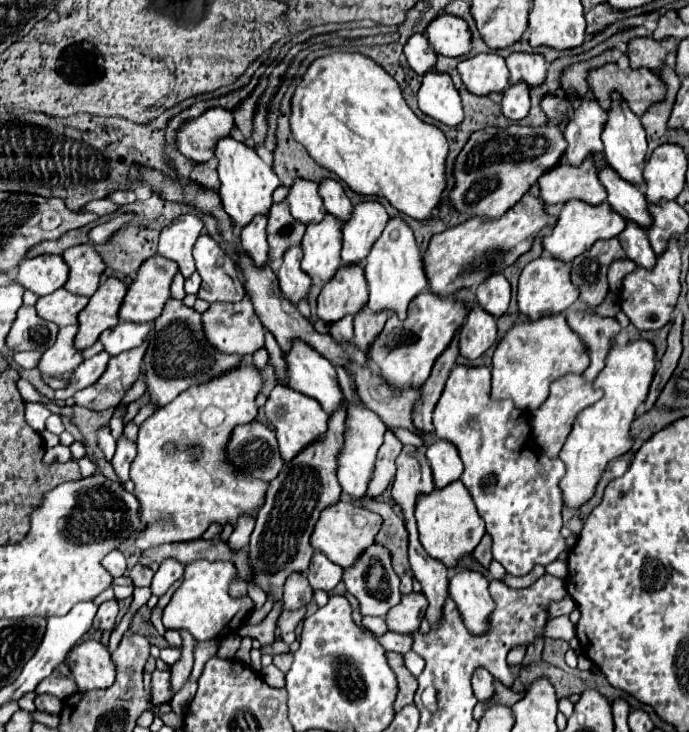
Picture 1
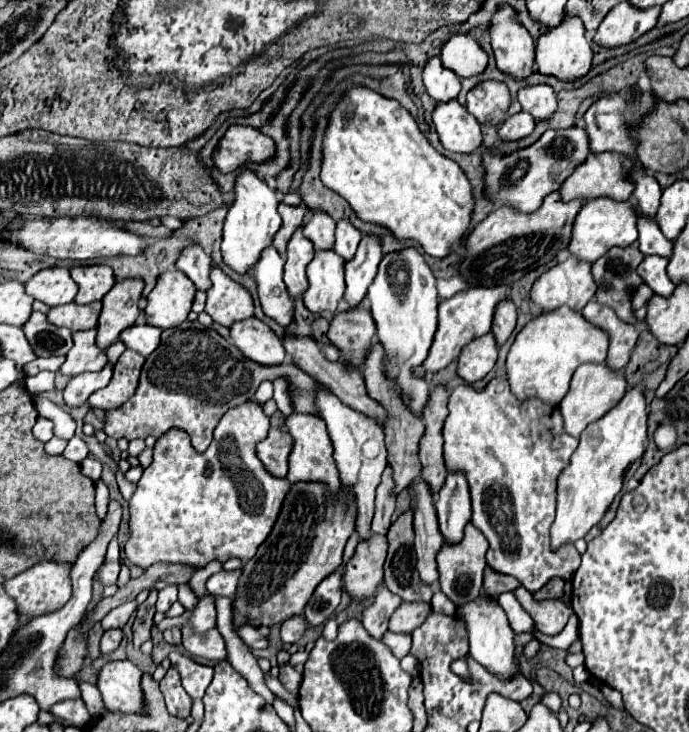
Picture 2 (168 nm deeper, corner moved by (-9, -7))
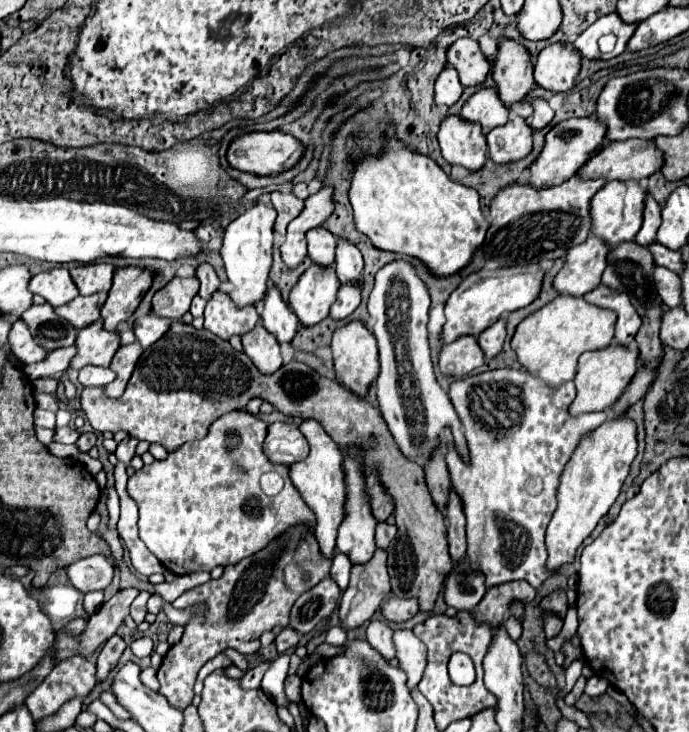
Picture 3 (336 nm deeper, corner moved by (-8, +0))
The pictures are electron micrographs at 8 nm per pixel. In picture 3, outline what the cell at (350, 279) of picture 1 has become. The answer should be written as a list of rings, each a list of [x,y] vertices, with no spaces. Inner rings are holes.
[[[355,320],[355,322],[349,322],[347,326],[335,330],[331,350],[333,350],[333,362],[335,362],[335,380],[343,386],[349,386],[353,390],[353,394],[367,398],[367,392],[379,372],[375,336],[365,328],[363,322]]]

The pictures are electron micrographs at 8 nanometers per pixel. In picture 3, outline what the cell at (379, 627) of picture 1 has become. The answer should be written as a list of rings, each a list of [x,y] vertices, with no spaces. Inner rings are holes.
[[[397,630],[393,634],[393,642],[397,648],[399,668],[403,672],[407,672],[409,692],[413,692],[413,688],[419,684],[425,664],[427,664],[427,648],[411,630]]]

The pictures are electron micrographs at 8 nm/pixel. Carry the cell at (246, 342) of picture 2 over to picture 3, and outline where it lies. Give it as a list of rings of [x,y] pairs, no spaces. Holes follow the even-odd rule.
[[[261,324],[243,334],[243,350],[253,360],[259,372],[273,374],[281,366],[279,342]]]

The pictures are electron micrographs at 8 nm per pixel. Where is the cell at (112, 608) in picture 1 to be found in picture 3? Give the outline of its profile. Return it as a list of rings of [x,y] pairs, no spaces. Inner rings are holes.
[[[111,636],[105,642],[105,646],[103,646],[103,650],[101,650],[99,658],[97,658],[97,682],[105,682],[107,680],[109,672],[117,666],[117,662],[119,662],[125,646],[127,644],[119,636]]]

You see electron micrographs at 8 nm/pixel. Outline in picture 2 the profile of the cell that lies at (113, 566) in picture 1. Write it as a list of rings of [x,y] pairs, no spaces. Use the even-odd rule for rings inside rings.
[[[112,561],[100,569],[100,579],[104,581],[104,585],[114,585],[118,579],[118,573],[120,573],[120,563]]]

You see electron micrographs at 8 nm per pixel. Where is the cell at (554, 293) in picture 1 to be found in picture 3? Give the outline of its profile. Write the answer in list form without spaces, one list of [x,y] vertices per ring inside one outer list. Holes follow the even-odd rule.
[[[593,234],[579,246],[567,252],[563,270],[557,274],[553,286],[559,294],[583,296],[601,284],[601,274],[607,264],[609,246]]]

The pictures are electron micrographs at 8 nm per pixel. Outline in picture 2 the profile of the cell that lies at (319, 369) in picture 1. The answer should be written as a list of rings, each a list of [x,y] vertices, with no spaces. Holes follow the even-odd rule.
[[[318,385],[318,391],[314,393],[314,397],[316,397],[318,413],[326,421],[330,439],[334,443],[334,461],[340,471],[340,481],[344,487],[350,487],[356,495],[358,533],[362,539],[368,539],[370,537],[370,521],[374,515],[374,495],[376,495],[374,491],[376,491],[376,487],[380,483],[380,475],[386,467],[386,445],[384,445],[382,425],[376,419],[362,415],[360,411],[354,411],[352,407],[346,407],[346,403],[342,403],[324,385]]]

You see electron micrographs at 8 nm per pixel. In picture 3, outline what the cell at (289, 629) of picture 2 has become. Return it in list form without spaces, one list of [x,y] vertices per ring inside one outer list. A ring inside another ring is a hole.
[[[283,628],[281,634],[275,638],[275,646],[277,646],[279,654],[287,652],[289,648],[293,648],[297,642],[299,642],[299,634],[293,632],[293,628]]]

